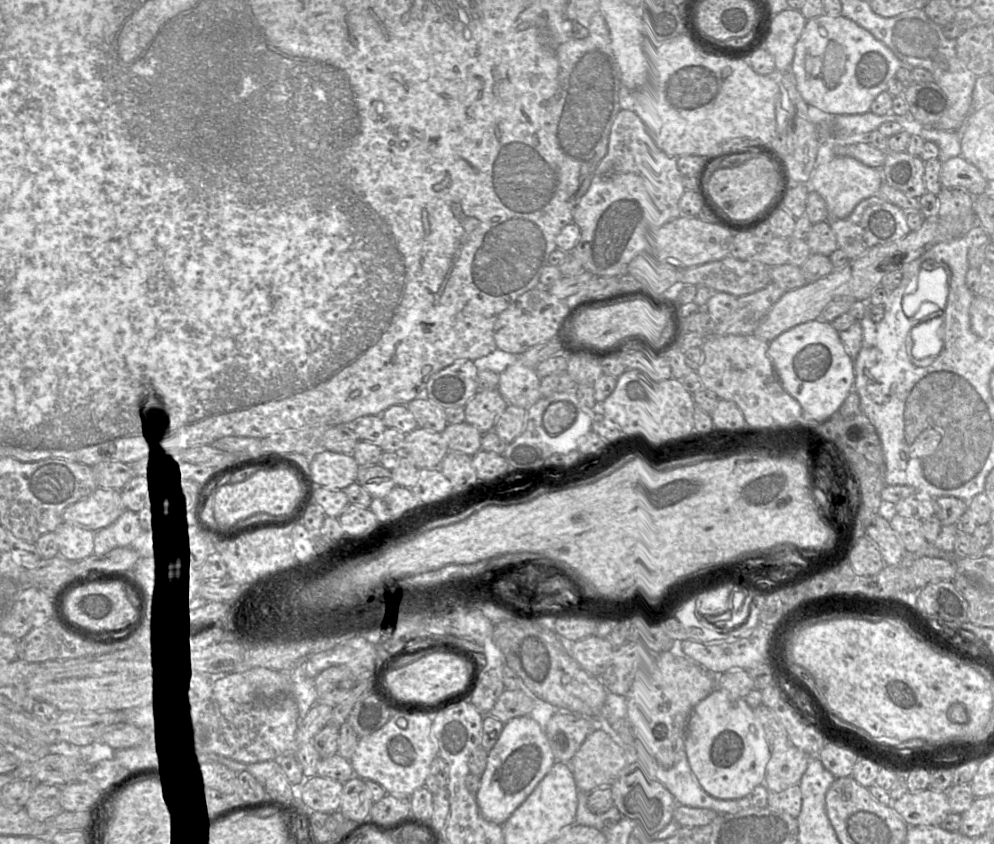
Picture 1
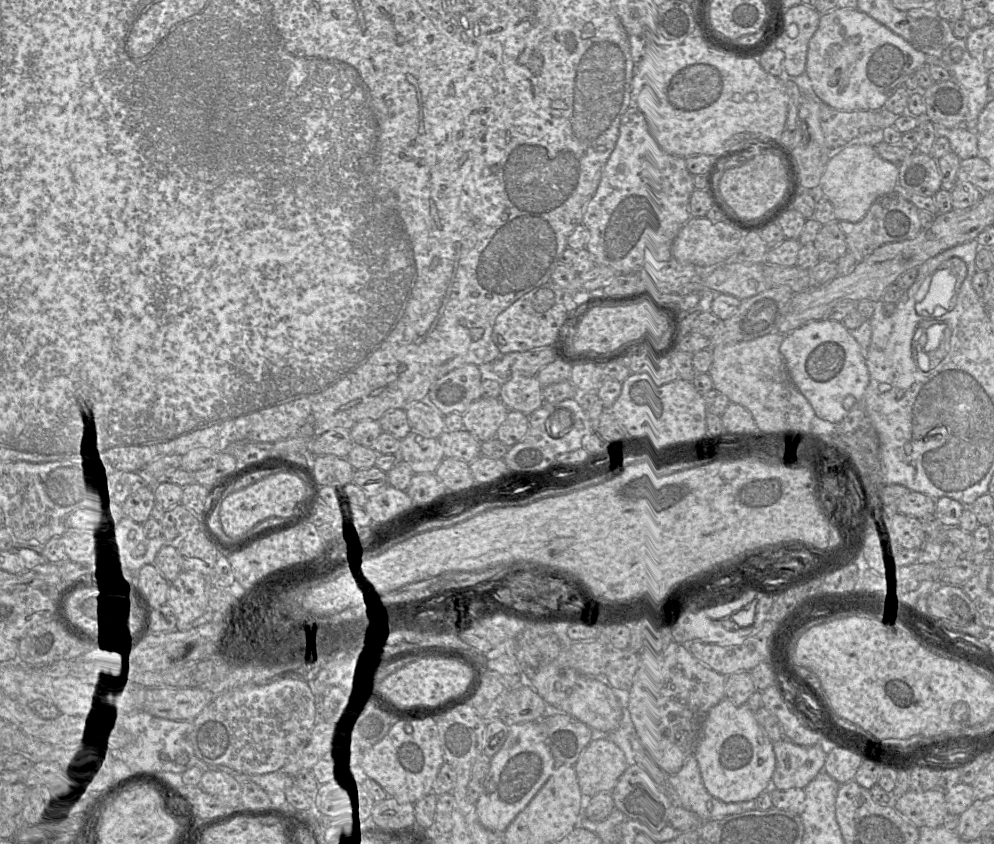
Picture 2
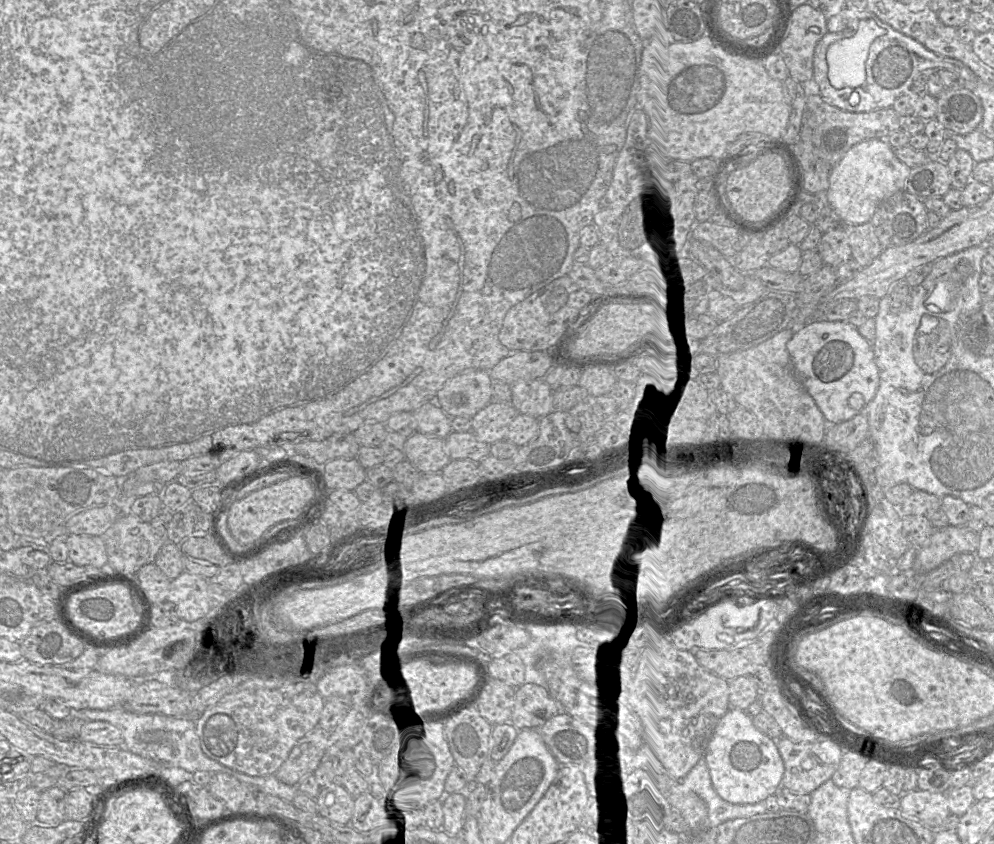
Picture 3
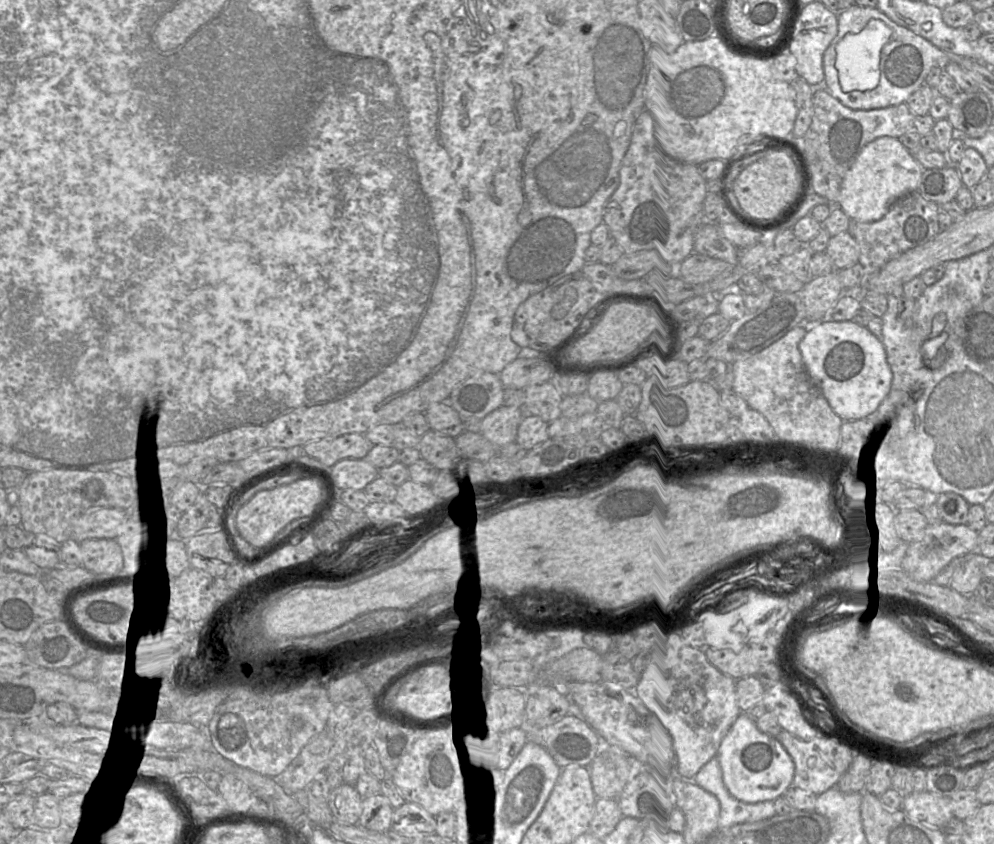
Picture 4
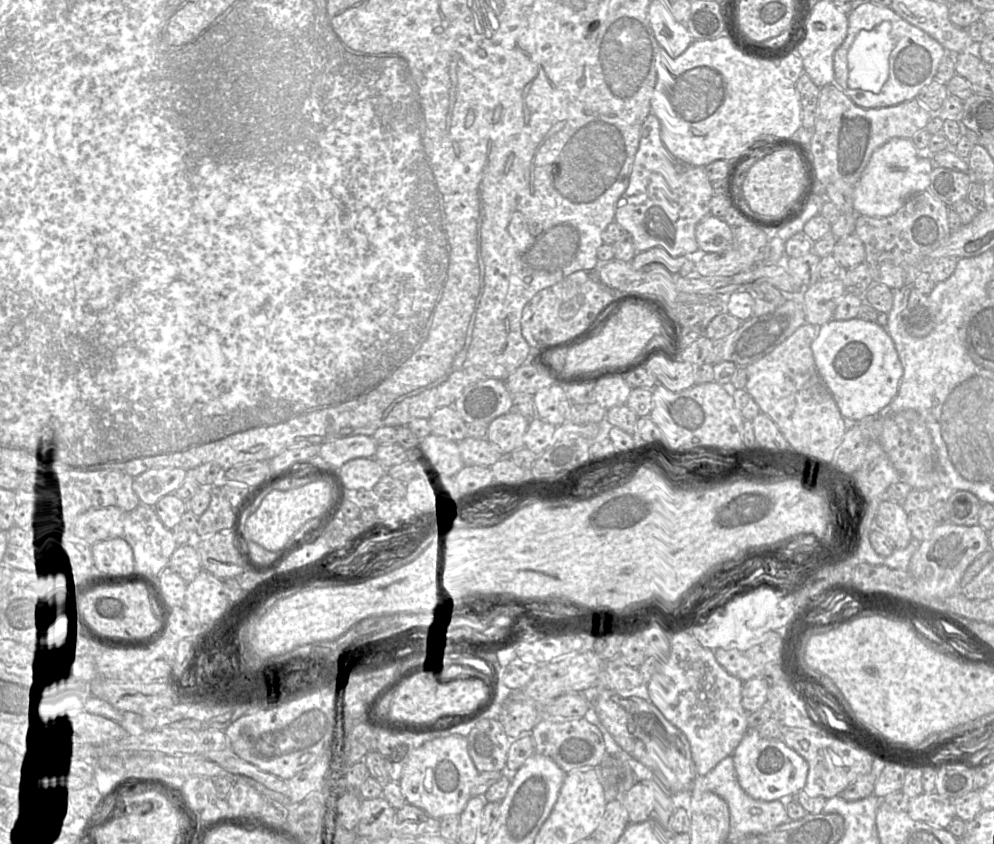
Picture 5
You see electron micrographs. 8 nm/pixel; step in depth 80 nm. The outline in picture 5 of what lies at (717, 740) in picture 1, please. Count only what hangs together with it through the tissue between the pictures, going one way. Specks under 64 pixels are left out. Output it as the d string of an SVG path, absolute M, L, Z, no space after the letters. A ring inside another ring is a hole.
M748 728L731 757L739 785L753 799L761 801L775 801L783 797L795 799L795 795L803 790L806 784L807 761L789 748L782 739L762 738L757 729Z

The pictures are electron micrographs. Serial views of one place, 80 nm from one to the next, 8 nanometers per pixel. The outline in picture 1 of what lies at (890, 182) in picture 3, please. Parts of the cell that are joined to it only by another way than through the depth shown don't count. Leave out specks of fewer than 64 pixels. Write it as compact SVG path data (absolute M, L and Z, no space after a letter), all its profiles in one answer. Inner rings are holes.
M837 156L816 166L806 185L824 199L830 220L848 217L862 200L876 196L882 184L881 168L867 166L852 157Z

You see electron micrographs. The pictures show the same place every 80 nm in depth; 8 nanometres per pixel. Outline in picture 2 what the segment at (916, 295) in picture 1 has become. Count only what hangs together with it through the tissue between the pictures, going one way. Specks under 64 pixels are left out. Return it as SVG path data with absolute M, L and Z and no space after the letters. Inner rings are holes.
M950 270L936 271L931 279L928 294L916 304L917 314L938 317L951 310L956 299L957 278Z

